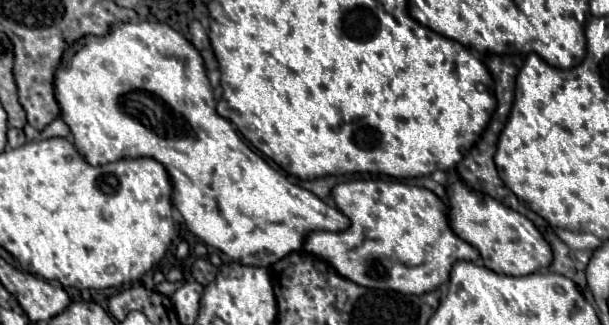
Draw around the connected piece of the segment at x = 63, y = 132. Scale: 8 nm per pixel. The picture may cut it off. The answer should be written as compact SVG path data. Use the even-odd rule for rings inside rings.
M57 118L53 124L49 124L49 126L47 126L47 128L41 132L41 136L43 136L43 138L55 138L55 136L71 138L71 132L69 132L67 124L65 124L61 118Z

